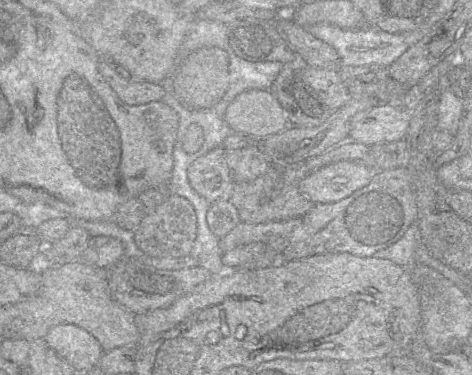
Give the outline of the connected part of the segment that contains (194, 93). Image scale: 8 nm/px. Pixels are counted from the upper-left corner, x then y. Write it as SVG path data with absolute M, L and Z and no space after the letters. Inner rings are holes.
M195 18L178 50L172 69L160 82L164 89L161 101L175 108L172 109L178 116L179 126L184 109L187 114L196 115L208 110L222 99L229 85L229 53L234 53L248 62L287 63L298 58L291 46L279 34L275 21L247 18L222 23Z

